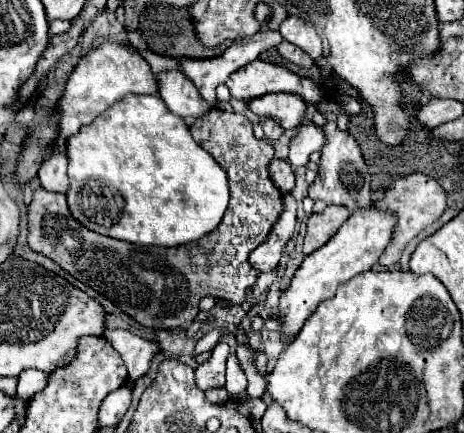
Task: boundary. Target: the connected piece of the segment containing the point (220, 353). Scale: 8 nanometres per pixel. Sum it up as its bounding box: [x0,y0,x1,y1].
[196,342,230,390]

